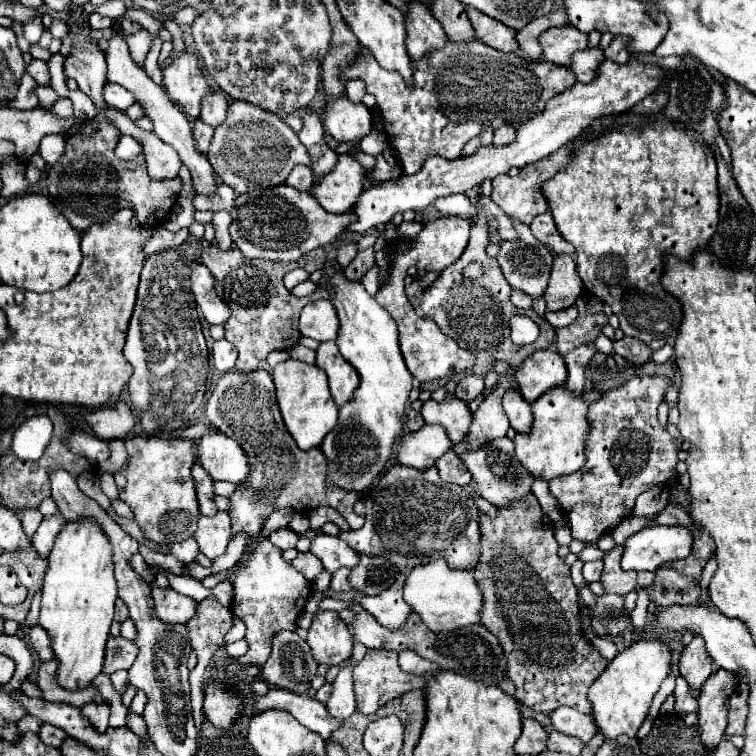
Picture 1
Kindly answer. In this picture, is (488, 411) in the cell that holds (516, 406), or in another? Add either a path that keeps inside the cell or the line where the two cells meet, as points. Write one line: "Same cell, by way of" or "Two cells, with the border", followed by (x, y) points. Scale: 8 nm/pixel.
Two cells, with the border (509, 426), (507, 415), (505, 414), (505, 411), (502, 407), (502, 397), (505, 395), (505, 392), (508, 392), (512, 389), (518, 389)

